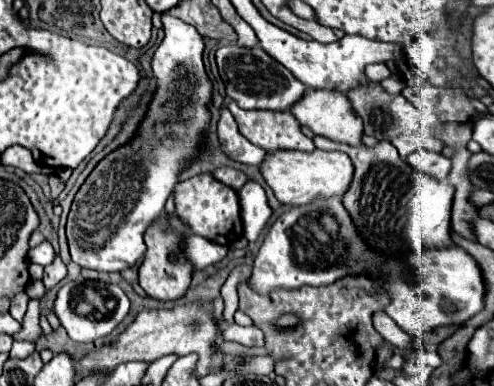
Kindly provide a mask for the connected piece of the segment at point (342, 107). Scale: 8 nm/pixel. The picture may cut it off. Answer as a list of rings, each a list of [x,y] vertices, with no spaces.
[[[307,88],[303,98],[291,108],[293,116],[309,126],[315,134],[331,138],[335,142],[343,142],[343,144],[351,144],[351,146],[361,146],[363,144],[363,122],[357,116],[357,112],[351,108],[351,102],[347,100],[345,94],[339,94],[335,90],[311,90]]]

